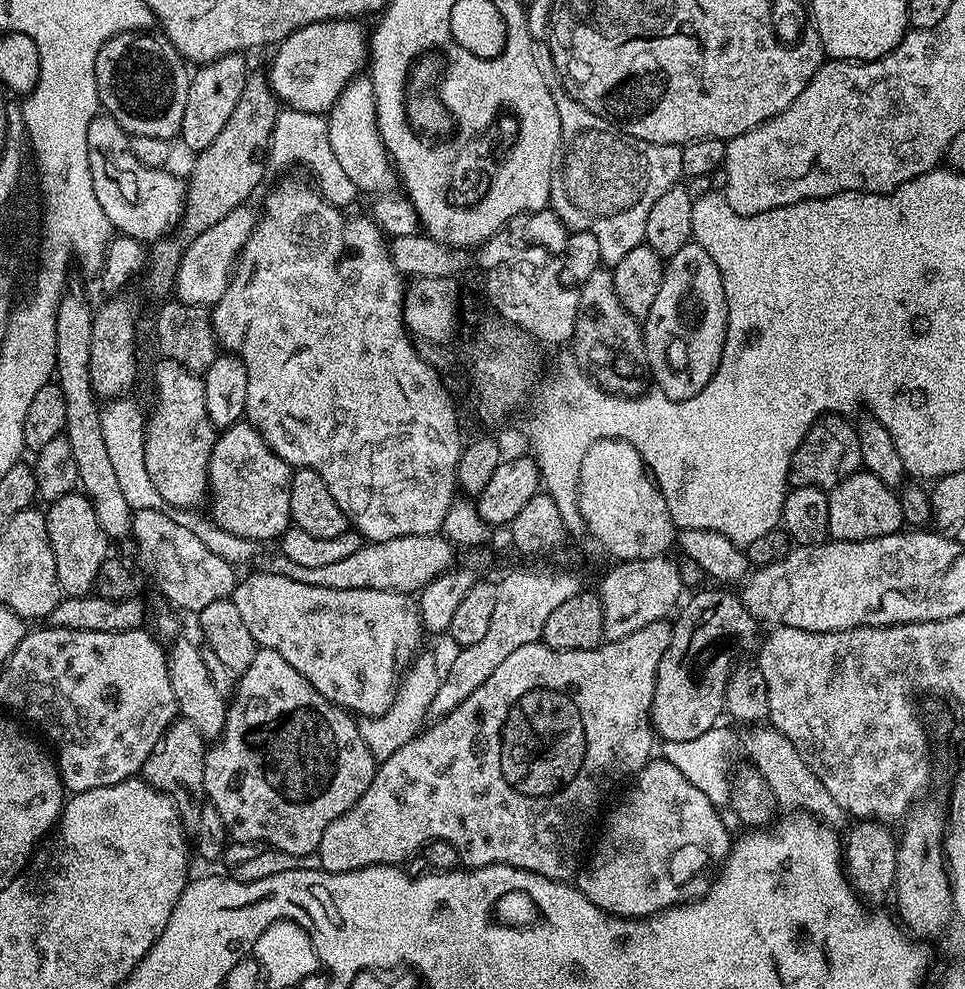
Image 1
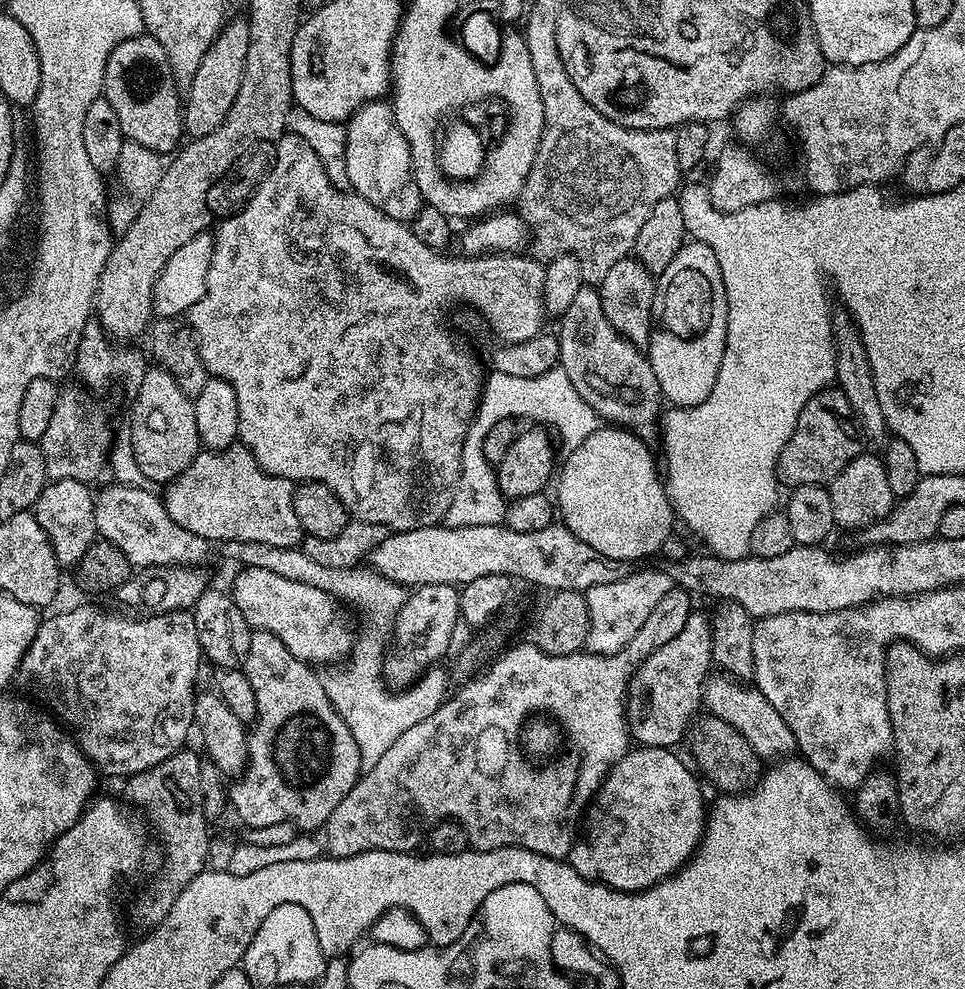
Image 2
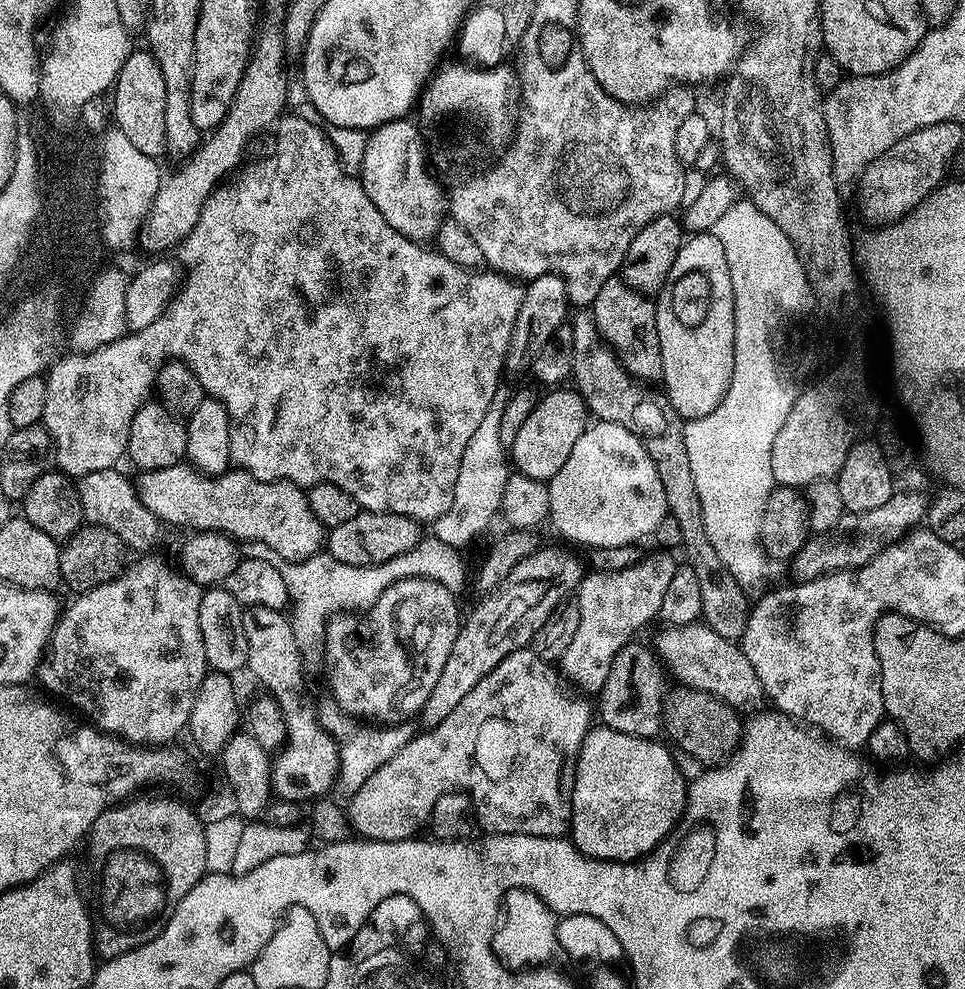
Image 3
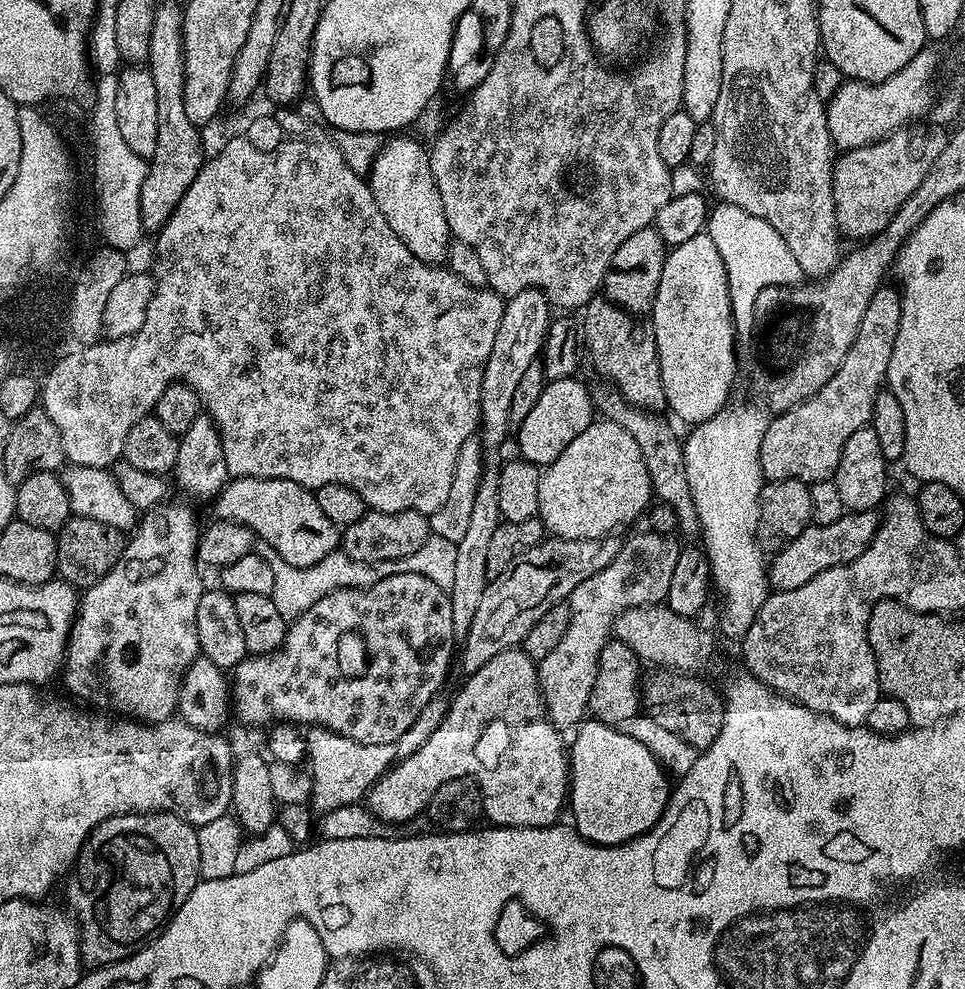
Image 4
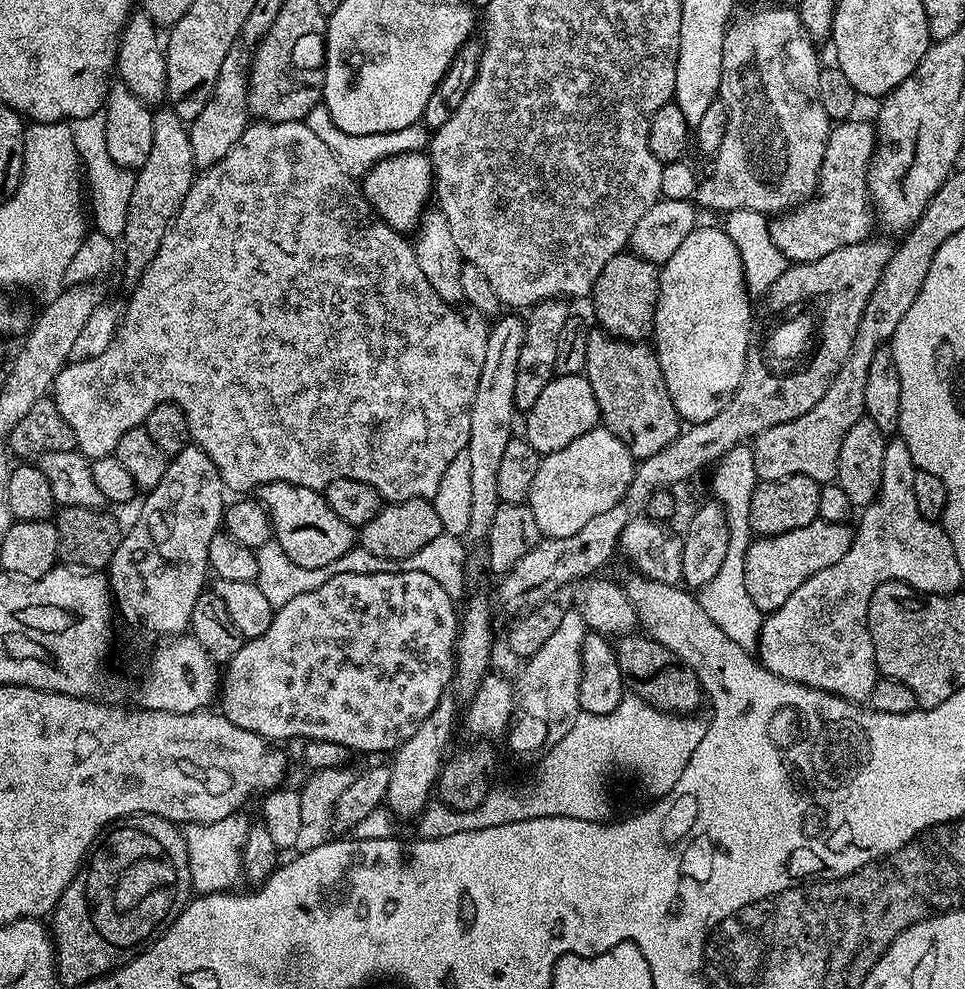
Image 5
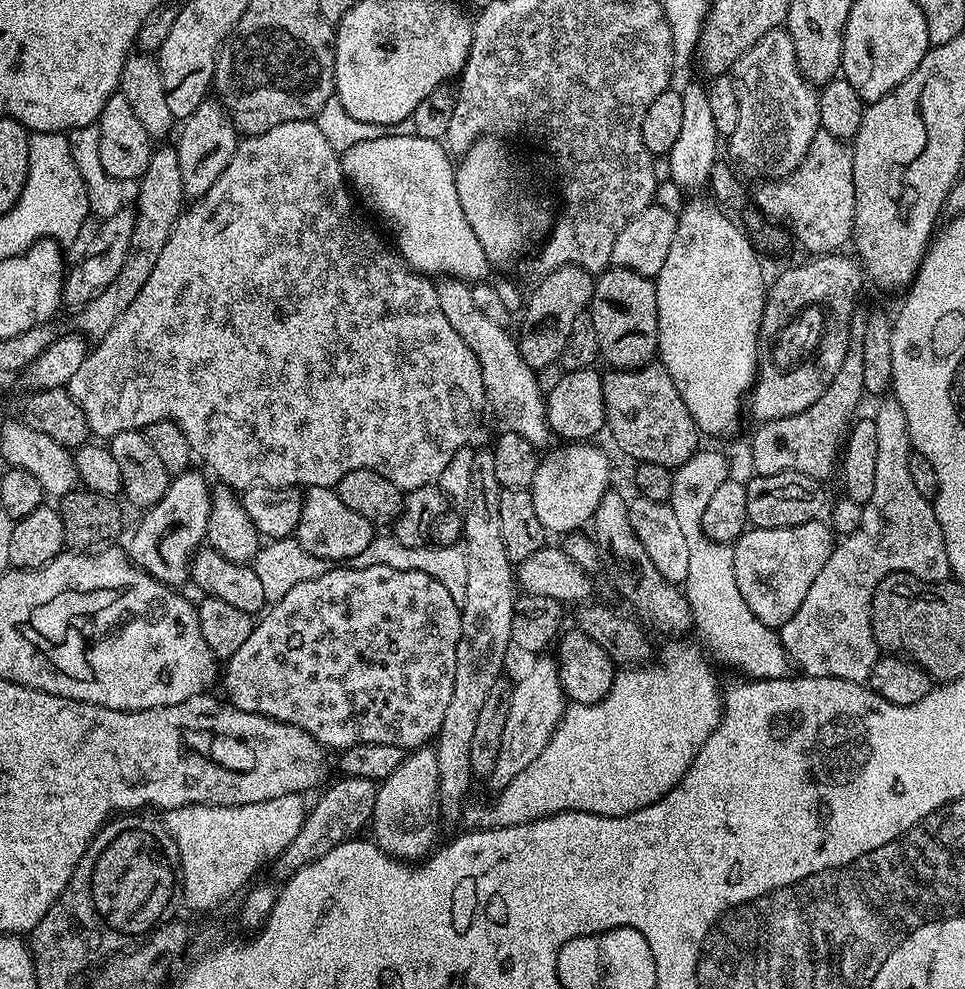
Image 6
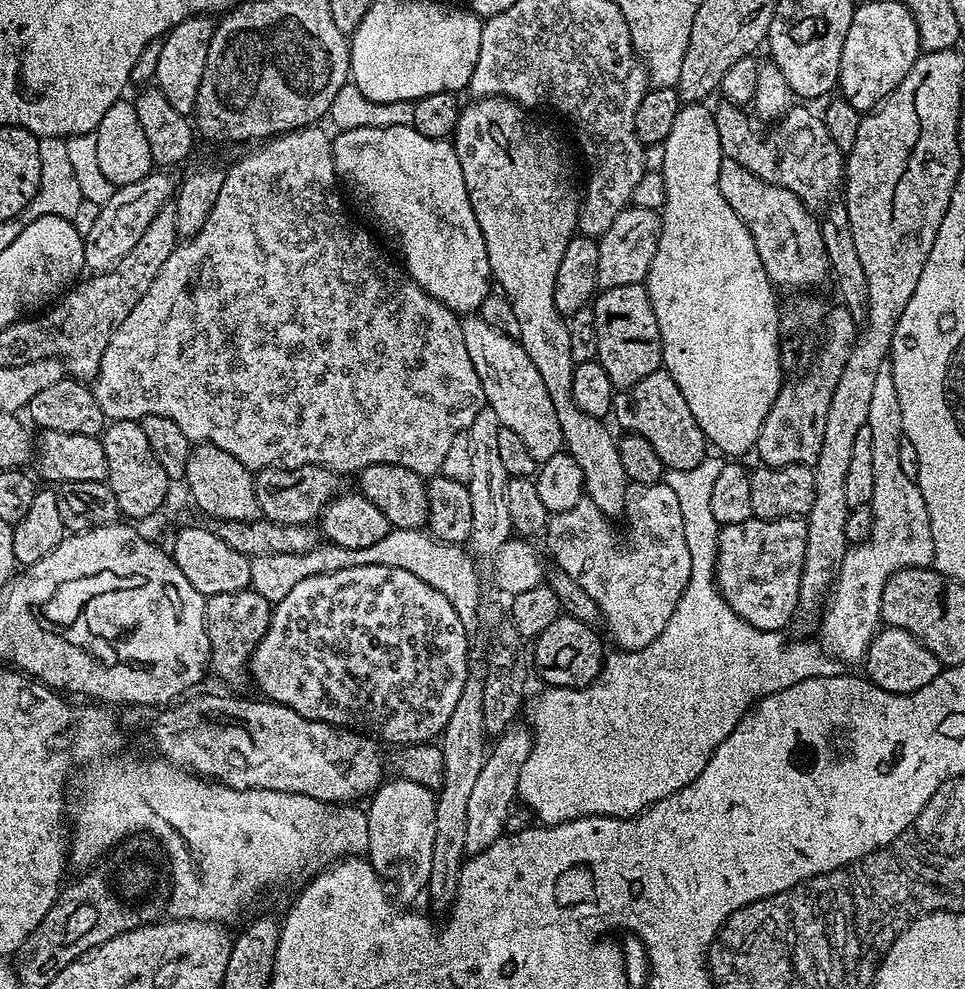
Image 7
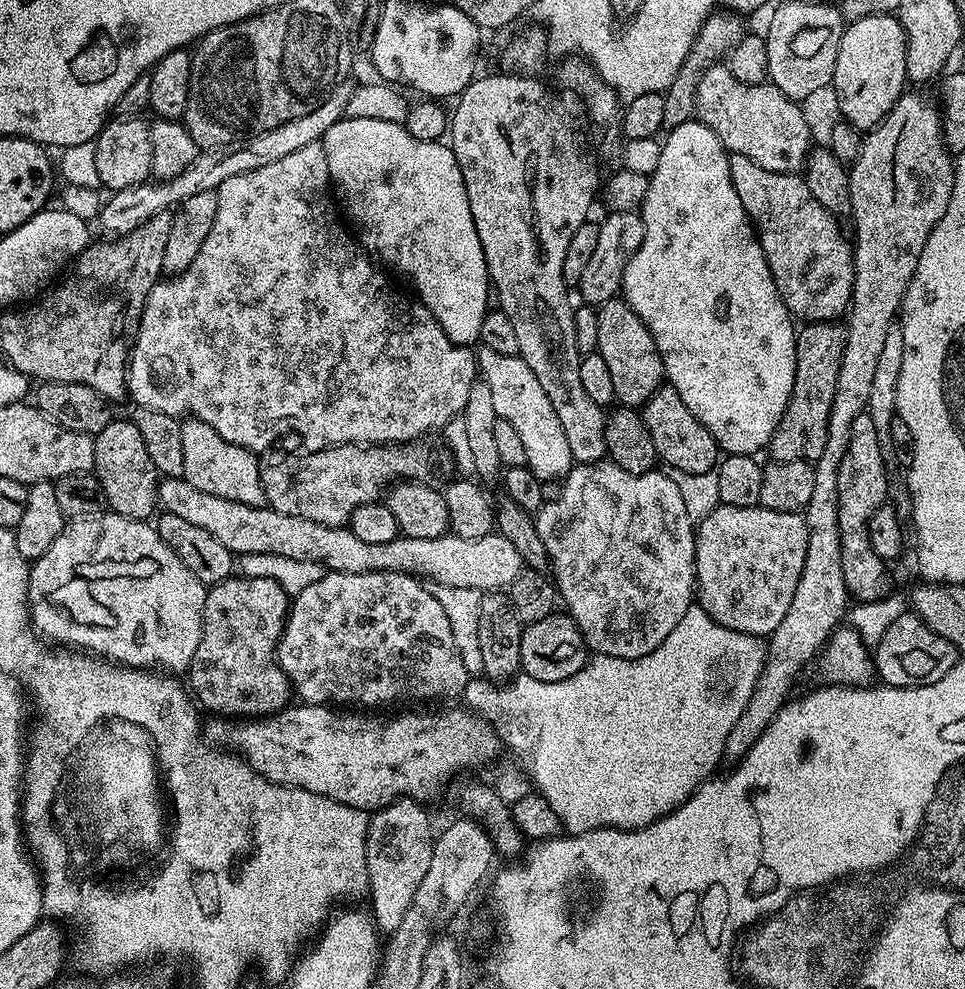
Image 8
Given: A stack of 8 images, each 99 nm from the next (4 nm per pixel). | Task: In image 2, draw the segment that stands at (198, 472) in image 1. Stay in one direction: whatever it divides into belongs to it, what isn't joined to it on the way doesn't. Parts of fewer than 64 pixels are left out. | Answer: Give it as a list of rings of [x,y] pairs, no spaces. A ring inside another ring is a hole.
[[[148,366],[142,386],[138,387],[130,404],[132,413],[128,416],[126,434],[134,450],[134,462],[138,462],[138,470],[142,470],[153,485],[167,486],[196,461],[202,450],[193,397],[182,394],[178,382],[174,382],[166,369]]]

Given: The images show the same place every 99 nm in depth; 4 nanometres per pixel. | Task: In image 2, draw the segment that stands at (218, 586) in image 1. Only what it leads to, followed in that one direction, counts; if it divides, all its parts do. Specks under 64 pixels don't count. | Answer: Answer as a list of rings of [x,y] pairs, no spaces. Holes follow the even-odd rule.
[[[108,482],[101,492],[95,493],[95,497],[94,518],[96,519],[97,533],[114,546],[118,546],[118,550],[122,550],[122,554],[126,554],[126,558],[137,569],[203,565],[200,563],[208,556],[209,541],[203,540],[198,534],[190,534],[186,530],[182,530],[182,526],[178,526],[178,522],[174,522],[174,518],[170,518],[163,499],[157,493],[155,496],[148,488],[135,488]]]

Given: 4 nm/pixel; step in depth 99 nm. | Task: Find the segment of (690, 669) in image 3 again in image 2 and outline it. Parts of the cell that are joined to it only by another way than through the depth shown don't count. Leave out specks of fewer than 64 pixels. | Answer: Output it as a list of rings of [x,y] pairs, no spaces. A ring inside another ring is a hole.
[[[723,674],[709,675],[704,683],[702,704],[707,715],[722,718],[722,722],[730,722],[730,726],[734,726],[734,730],[738,730],[738,734],[742,734],[750,746],[754,746],[761,761],[776,762],[791,757],[797,751],[796,739],[794,734],[790,734],[790,726],[782,722],[782,714],[778,714],[778,710],[766,702],[764,695],[755,686]]]

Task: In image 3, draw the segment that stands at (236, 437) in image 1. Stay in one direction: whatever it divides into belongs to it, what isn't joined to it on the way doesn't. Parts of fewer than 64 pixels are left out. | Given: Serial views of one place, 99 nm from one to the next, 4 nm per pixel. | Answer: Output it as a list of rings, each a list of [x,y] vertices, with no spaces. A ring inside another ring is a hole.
[[[187,462],[166,466],[162,470],[140,472],[137,477],[134,483],[140,501],[150,510],[150,514],[154,514],[165,525],[192,528],[188,530],[193,533],[221,532],[223,536],[231,536],[237,542],[266,542],[266,546],[282,554],[284,560],[310,558],[317,555],[325,543],[326,529],[318,522],[318,518],[314,518],[307,491],[299,484],[291,484],[289,480],[259,480],[243,470],[229,470],[219,476],[209,476],[207,472],[201,472]]]

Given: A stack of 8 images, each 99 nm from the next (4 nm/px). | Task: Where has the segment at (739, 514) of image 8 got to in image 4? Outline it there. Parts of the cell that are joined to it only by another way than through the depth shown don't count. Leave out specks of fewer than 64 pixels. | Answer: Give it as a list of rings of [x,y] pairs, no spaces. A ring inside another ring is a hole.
[[[845,511],[838,522],[830,522],[830,526],[809,524],[794,542],[790,542],[783,550],[775,553],[767,565],[769,585],[775,591],[798,590],[798,586],[806,586],[810,578],[822,574],[822,570],[830,570],[834,566],[842,566],[854,562],[858,554],[862,554],[870,546],[874,534],[880,529],[882,516],[879,511],[850,512]]]

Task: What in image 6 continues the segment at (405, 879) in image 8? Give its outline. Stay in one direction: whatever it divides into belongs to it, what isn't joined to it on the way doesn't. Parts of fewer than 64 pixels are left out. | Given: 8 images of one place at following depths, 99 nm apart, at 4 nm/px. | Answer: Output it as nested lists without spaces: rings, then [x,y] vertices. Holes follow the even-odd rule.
[[[435,747],[409,751],[394,774],[379,781],[370,821],[371,839],[383,852],[405,862],[416,862],[433,851],[437,843],[436,820],[440,819],[440,775]]]

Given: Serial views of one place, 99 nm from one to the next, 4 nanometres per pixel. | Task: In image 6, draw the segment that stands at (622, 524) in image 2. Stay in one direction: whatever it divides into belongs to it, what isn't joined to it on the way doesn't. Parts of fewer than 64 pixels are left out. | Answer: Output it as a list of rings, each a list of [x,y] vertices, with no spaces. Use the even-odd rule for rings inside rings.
[[[570,442],[541,457],[529,492],[545,531],[559,534],[579,531],[582,524],[587,525],[591,521],[598,502],[609,491],[610,462],[594,445],[590,442]]]

